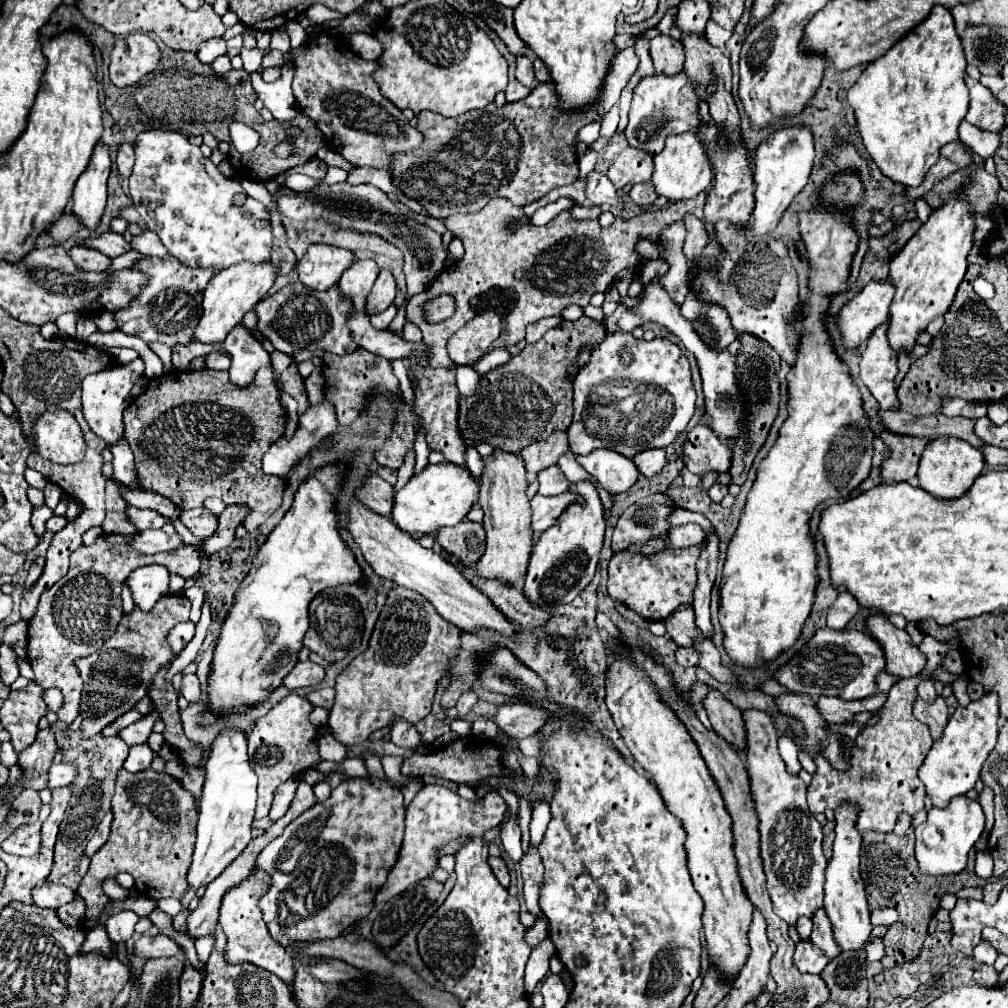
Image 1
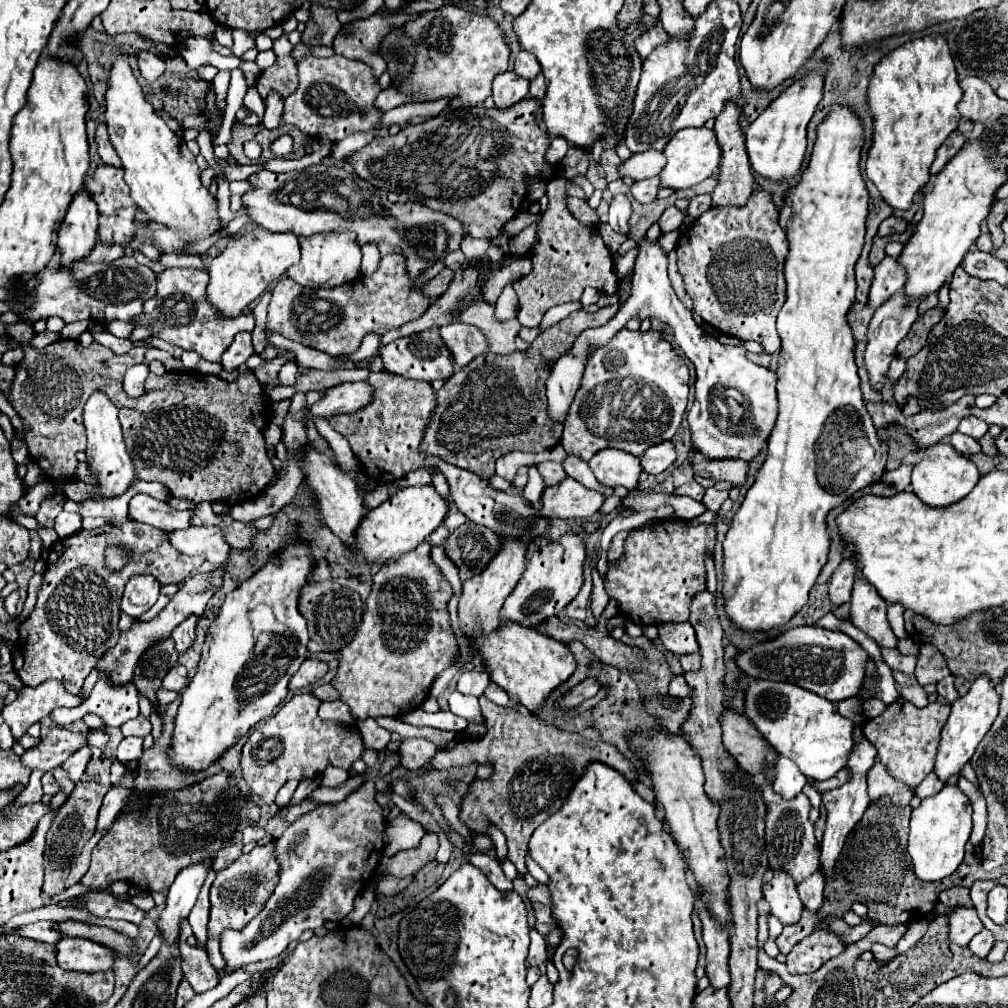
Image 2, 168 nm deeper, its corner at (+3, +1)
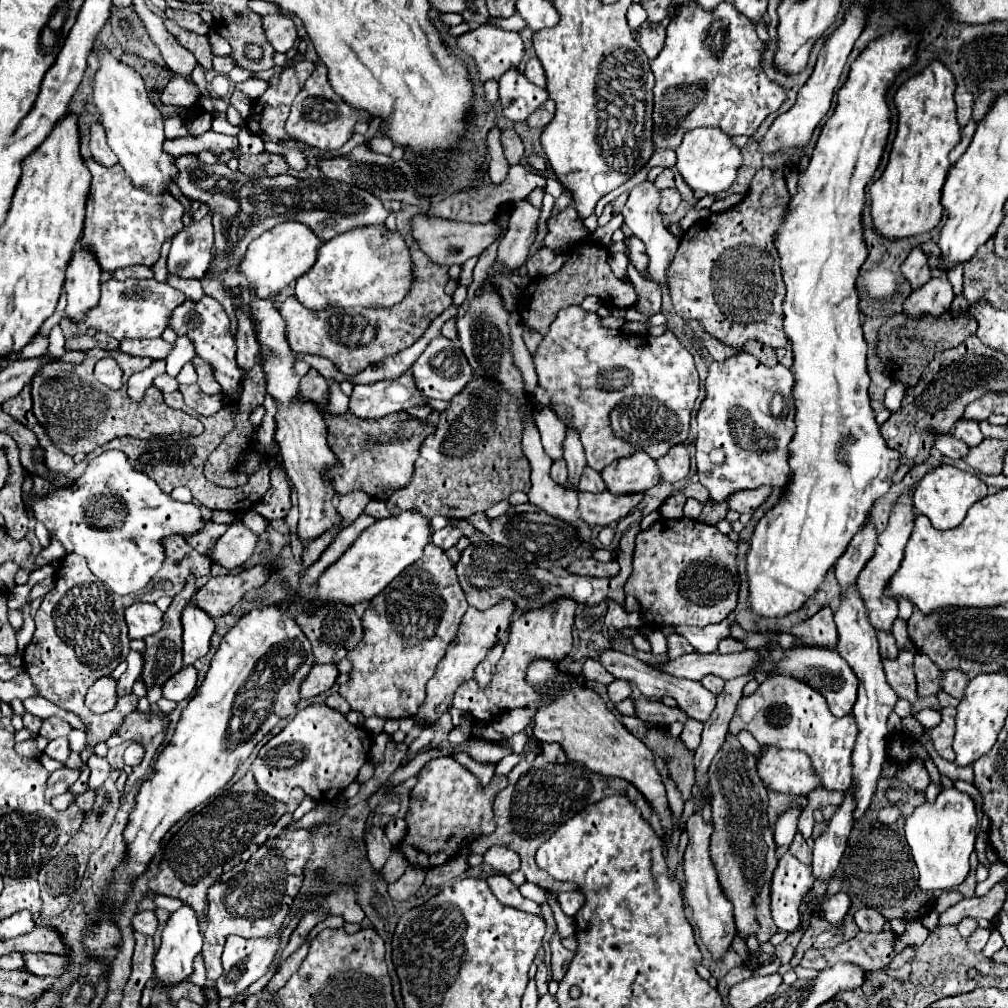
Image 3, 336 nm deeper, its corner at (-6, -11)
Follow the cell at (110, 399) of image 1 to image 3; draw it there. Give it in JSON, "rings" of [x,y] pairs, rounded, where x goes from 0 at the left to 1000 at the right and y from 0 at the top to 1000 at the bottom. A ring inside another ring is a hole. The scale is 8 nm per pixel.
{"rings":[[[121,447],[97,451],[71,481],[48,487],[44,493],[30,491],[24,499],[32,505],[34,515],[46,521],[50,533],[60,537],[65,549],[81,551],[89,566],[115,590],[127,590],[147,580],[165,555],[165,533],[192,531],[204,521],[196,501],[171,495],[153,475],[135,467]]]}

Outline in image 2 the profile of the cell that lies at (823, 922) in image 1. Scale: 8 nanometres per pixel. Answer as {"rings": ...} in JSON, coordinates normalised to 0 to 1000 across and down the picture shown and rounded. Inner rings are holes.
{"rings":[[[811,864],[809,868],[801,870],[797,876],[791,878],[797,900],[803,902],[807,908],[811,908],[816,898],[816,880],[818,880],[818,870],[814,868],[814,864]]]}

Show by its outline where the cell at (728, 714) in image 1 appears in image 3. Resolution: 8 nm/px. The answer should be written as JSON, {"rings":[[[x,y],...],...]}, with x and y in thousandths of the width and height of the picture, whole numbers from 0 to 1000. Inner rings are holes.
{"rings":[[[756,743],[752,769],[768,785],[782,789],[802,789],[815,781],[812,769],[808,769],[808,761],[804,761],[804,751],[796,749],[796,745]]]}

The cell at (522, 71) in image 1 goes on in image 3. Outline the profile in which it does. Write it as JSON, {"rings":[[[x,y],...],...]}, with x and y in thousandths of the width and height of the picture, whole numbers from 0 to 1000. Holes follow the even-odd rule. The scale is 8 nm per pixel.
{"rings":[[[528,57],[524,63],[522,63],[522,68],[520,68],[520,74],[526,82],[534,84],[534,86],[542,86],[542,74],[540,74],[540,68],[538,68],[538,63]]]}

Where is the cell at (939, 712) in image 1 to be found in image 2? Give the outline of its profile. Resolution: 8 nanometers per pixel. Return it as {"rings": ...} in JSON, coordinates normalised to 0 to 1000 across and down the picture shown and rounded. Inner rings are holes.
{"rings":[[[886,666],[886,670],[888,670],[890,684],[892,684],[892,688],[894,688],[896,693],[904,695],[904,697],[906,697],[908,701],[912,701],[912,703],[922,699],[922,695],[920,695],[920,688],[918,688],[918,684],[910,678],[908,672],[902,672],[902,670],[892,668],[892,666]]]}

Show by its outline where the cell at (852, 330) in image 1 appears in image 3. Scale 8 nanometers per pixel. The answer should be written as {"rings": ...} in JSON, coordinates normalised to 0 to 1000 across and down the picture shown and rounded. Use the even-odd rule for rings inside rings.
{"rings":[[[913,245],[903,249],[901,257],[895,263],[895,271],[903,279],[905,287],[915,285],[925,275],[923,273],[923,265],[921,265],[921,255],[919,255],[919,251]]]}

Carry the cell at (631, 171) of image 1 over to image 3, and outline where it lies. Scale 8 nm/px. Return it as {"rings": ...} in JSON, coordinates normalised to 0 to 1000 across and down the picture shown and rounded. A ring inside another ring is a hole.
{"rings":[[[659,168],[659,170],[649,178],[649,182],[651,182],[653,188],[657,188],[669,186],[669,174],[667,174],[667,170],[665,170],[665,168]]]}

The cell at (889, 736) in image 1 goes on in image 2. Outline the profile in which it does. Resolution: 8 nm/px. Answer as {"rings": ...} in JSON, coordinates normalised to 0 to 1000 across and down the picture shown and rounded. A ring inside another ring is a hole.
{"rings":[[[890,691],[884,699],[880,699],[880,703],[874,709],[858,715],[856,729],[858,733],[862,733],[862,737],[868,739],[870,749],[878,759],[878,763],[882,765],[882,769],[896,775],[902,783],[908,783],[926,765],[932,727],[939,711],[941,701],[938,699],[924,697],[918,703],[910,703],[902,695]]]}

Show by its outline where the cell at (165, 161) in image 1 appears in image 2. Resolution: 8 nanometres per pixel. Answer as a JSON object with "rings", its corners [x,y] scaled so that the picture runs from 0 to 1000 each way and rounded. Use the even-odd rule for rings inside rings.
{"rings":[[[124,59],[112,63],[108,88],[104,94],[104,118],[110,142],[122,162],[124,182],[130,188],[130,197],[148,213],[150,219],[160,221],[186,241],[207,237],[221,227],[215,211],[217,199],[207,186],[199,182],[193,154],[144,100],[140,84],[136,82],[130,64]]]}

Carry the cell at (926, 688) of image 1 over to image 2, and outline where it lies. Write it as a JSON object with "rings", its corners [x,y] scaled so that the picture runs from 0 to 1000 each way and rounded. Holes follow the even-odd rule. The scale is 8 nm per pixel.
{"rings":[[[876,644],[874,648],[876,648],[878,658],[880,658],[886,666],[898,666],[900,670],[908,670],[908,662],[910,662],[910,654],[908,654],[908,652],[894,650],[892,646],[886,646],[886,644]]]}

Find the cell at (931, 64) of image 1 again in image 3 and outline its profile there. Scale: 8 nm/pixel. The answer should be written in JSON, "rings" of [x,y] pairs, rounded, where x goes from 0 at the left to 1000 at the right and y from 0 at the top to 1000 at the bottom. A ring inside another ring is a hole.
{"rings":[[[925,63],[921,64],[913,74],[901,78],[889,92],[887,102],[891,106],[893,118],[891,118],[891,132],[885,142],[881,166],[875,172],[871,180],[865,182],[863,186],[863,215],[869,231],[877,237],[889,239],[897,235],[907,235],[913,231],[925,229],[931,219],[935,217],[937,205],[933,201],[935,186],[940,174],[940,168],[944,166],[940,152],[946,148],[946,144],[952,138],[952,126],[948,122],[948,102],[946,102],[946,76],[944,72],[935,66],[935,63]]]}

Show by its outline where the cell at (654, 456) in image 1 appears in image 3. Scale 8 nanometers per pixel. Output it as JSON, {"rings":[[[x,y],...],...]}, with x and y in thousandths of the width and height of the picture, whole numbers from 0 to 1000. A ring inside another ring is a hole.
{"rings":[[[679,441],[667,443],[665,449],[661,449],[651,459],[653,459],[653,465],[657,469],[657,475],[665,477],[665,479],[679,475],[685,467],[685,451],[683,451],[683,445]]]}

